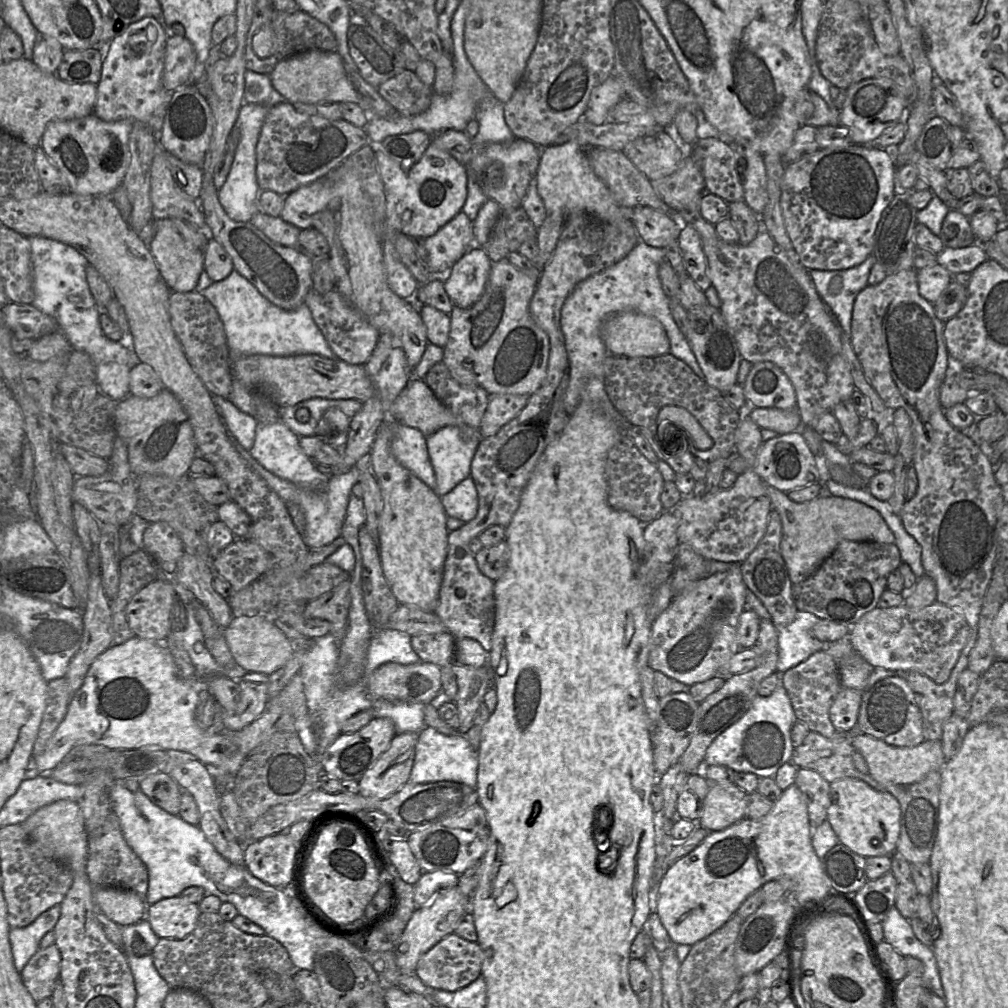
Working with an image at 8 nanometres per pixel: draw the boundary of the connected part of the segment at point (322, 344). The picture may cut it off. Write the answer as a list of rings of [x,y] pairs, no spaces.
[[[235,269],[225,279],[213,282],[200,293],[211,302],[223,322],[230,363],[237,357],[253,354],[318,354],[326,358],[336,358],[304,303],[294,310],[282,309],[265,298]]]

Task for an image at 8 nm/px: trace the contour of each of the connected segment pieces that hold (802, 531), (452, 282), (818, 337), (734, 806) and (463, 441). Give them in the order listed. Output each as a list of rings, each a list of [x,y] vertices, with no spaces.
[[[766,485],[766,492],[771,502],[771,509],[774,509],[781,519],[780,550],[792,584],[800,583],[811,576],[843,540],[895,543],[895,536],[881,514],[864,503],[829,493],[822,493],[808,502],[797,503],[790,500],[786,492],[772,486]]]
[[[472,246],[443,276],[444,290],[454,306],[470,308],[482,296],[492,261],[480,246]]]
[[[699,209],[674,214],[681,225],[693,226],[700,235],[707,273],[720,299],[719,310],[733,334],[741,357],[752,364],[772,362],[787,375],[795,391],[803,426],[813,425],[816,417],[832,412],[839,402],[850,399],[856,388],[843,355],[842,332],[817,293],[808,270],[804,266],[795,266],[763,228],[747,245],[728,243],[717,235],[714,225],[703,218]]]
[[[709,783],[697,825],[708,832],[722,831],[746,817],[748,794],[732,783]]]
[[[445,426],[426,438],[427,449],[434,469],[434,492],[443,496],[468,478],[479,440],[466,438],[454,426]]]

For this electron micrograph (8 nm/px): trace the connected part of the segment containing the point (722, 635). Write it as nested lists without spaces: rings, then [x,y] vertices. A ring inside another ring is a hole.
[[[733,563],[728,570],[717,572],[675,594],[669,606],[654,619],[648,655],[648,664],[654,671],[687,687],[727,676],[727,664],[741,650],[736,633],[739,617],[746,608],[746,585],[740,564]]]

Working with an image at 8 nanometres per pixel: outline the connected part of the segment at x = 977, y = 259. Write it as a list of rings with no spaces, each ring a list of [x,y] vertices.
[[[973,245],[962,248],[945,247],[937,254],[937,263],[946,268],[952,275],[971,273],[981,263],[988,259],[982,245]]]

